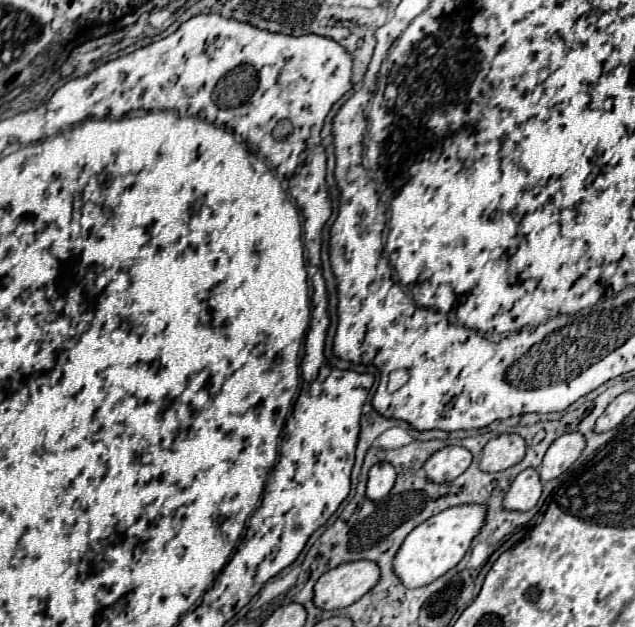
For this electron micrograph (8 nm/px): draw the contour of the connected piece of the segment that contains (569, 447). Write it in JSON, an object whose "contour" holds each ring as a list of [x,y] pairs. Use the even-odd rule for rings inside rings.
{"contour":[[[566,433],[564,437],[558,437],[546,451],[542,465],[538,467],[540,479],[550,481],[560,477],[582,453],[586,441],[580,437],[580,433]]]}

